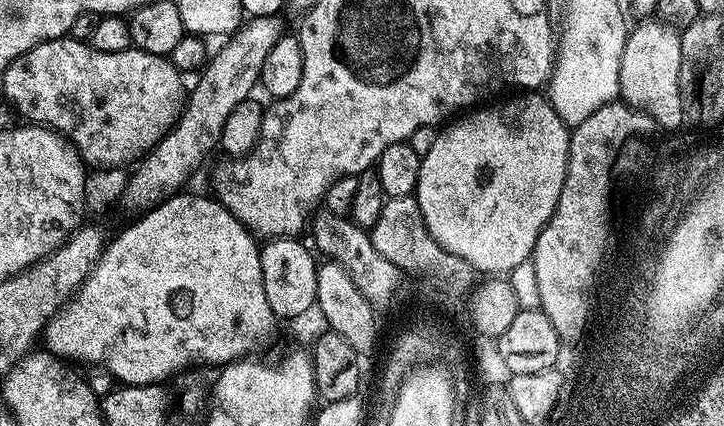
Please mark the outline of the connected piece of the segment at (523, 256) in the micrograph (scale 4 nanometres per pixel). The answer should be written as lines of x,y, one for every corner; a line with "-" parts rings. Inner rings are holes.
516,94
513,96
516,97
513,100
506,101
505,104
496,104
493,108
480,106
475,110
469,111
467,114
461,115
459,118
453,119
449,123
453,124
445,132
441,131
437,135
430,154
426,154
421,159
420,173
418,174
418,182
416,183
414,193
421,208
424,225
428,228
429,235
445,251
472,264
472,267
482,274
511,274
514,266
522,266
522,262
530,259
532,251
536,249
538,234
542,234
546,222
550,222
550,218
558,206
559,198
566,182
566,174
568,173
568,151
572,142
569,125
565,124
564,119
554,110
551,100
545,98
543,95

